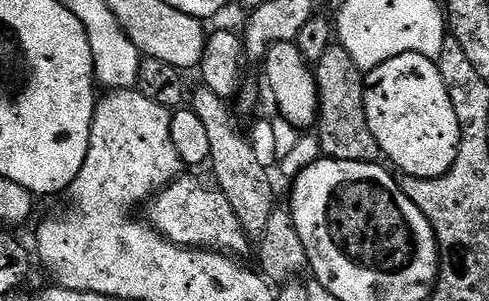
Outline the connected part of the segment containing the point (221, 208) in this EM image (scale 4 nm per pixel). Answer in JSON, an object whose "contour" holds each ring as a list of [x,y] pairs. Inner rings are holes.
{"contour":[[[179,177],[163,187],[145,204],[145,222],[169,243],[177,247],[217,251],[231,257],[251,254],[252,239],[240,225],[240,217],[228,205],[228,197],[213,186],[205,187],[198,179]]]}

